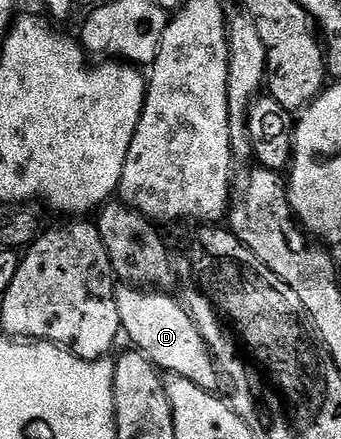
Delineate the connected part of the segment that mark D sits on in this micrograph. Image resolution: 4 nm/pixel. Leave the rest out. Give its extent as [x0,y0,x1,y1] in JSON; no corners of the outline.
[115,285,220,391]

